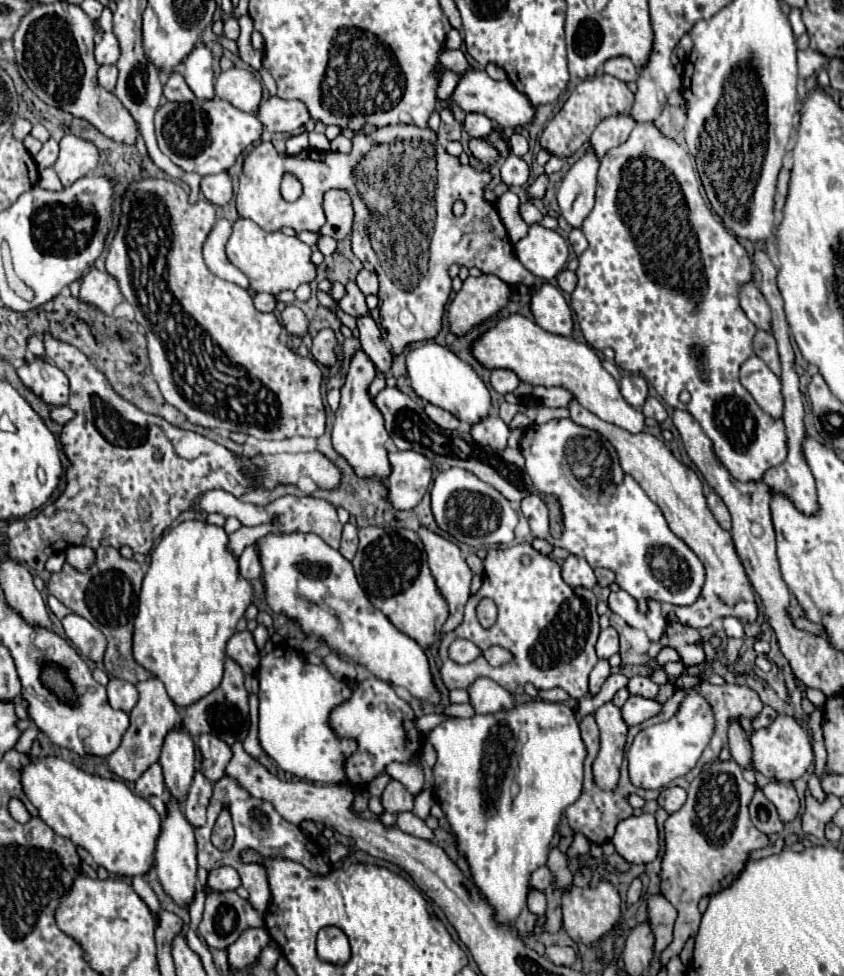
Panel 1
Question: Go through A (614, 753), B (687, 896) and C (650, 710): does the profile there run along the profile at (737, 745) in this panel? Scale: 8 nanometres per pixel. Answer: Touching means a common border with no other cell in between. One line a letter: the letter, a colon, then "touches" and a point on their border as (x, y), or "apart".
A: apart
B: touches (738, 764)
C: apart

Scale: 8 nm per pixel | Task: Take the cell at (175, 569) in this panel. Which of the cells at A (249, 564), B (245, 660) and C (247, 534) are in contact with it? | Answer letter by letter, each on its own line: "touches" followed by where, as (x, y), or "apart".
A: touches (239, 571)
B: touches (226, 644)
C: touches (229, 548)

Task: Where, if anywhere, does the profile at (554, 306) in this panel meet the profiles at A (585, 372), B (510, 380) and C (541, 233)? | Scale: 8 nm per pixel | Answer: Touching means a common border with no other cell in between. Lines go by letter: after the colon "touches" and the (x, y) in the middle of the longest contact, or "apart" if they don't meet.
A: touches (548, 331)
B: apart
C: touches (547, 281)

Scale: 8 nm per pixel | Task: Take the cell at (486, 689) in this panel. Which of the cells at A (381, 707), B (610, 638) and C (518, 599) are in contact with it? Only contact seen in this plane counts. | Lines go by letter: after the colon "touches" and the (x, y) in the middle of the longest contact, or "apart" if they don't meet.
A: apart
B: apart
C: touches (492, 680)

